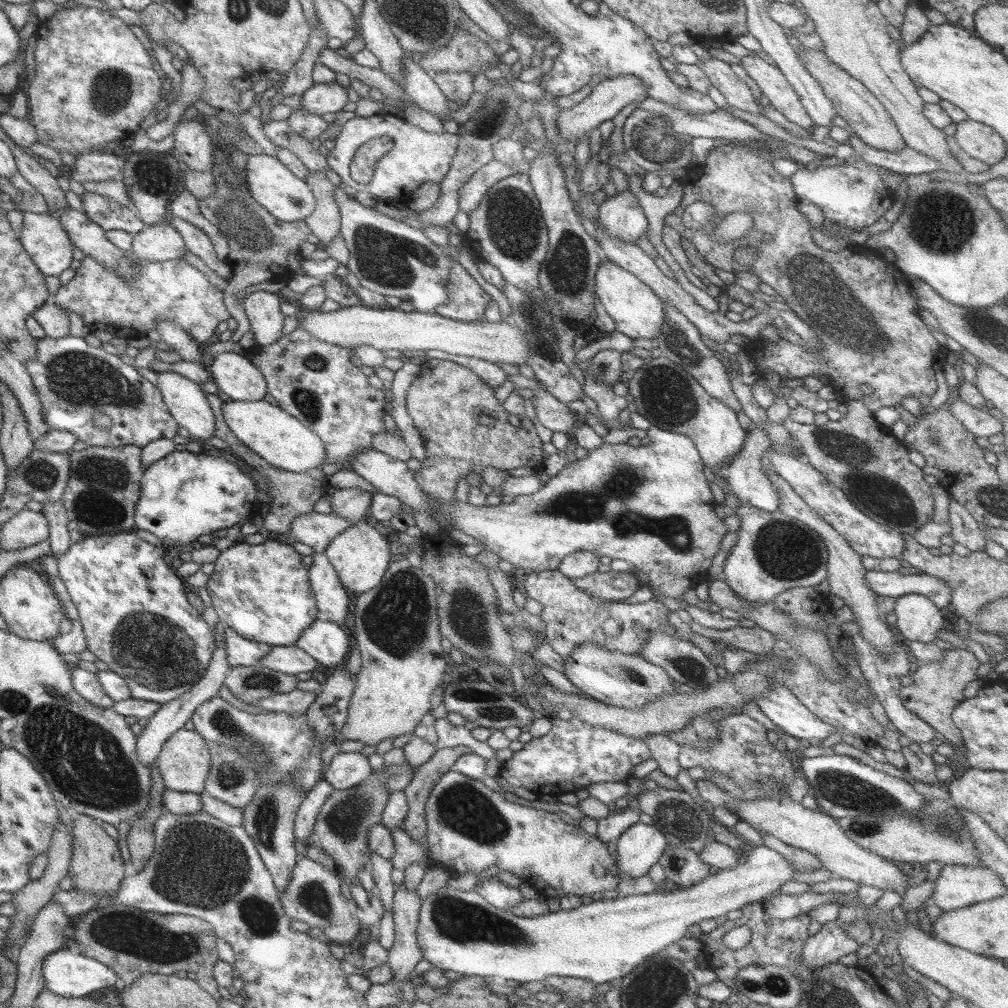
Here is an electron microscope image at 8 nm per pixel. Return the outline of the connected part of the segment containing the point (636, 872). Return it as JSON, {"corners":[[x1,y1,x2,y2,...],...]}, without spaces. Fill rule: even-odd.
{"corners":[[637,822,625,830,618,839,615,858,618,873,630,878,644,876,669,843,655,826]]}

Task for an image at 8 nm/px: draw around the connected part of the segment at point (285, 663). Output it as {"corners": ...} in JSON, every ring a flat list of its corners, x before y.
{"corners":[[290,645,272,647,259,664,276,672,297,676,300,672,312,672,317,667,318,661,306,651]]}

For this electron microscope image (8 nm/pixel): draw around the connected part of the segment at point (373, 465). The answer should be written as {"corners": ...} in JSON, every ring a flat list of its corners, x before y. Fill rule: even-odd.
{"corners":[[650,426,647,429,647,436,651,442,649,445,631,446,626,444,602,444,596,448,596,450,588,451,588,454,583,459,576,459,575,461,567,463,556,475,550,477,548,482,545,482,538,491,529,495,515,496,512,502,503,502,498,505,471,505,469,502,464,503,457,501,456,499,450,501,448,505,438,505,436,501,432,501,426,492,422,491,418,481,415,479,415,472,408,468,406,461,392,458,383,452,374,450,372,448,366,448,362,452,358,452,352,460,352,470,362,476,364,480,368,481,368,484,372,484,376,488,376,493,386,494,398,498,400,502,404,502,408,508,412,510,418,510,418,512,426,512,428,516,434,516,436,510,440,510,442,514,446,514,446,518,450,520,449,528,456,528,475,538,477,542,486,544,487,549,490,552,498,555,502,560,509,562,515,567,516,574,522,574,523,572,529,571,533,573,557,570,560,562,566,557,572,555,572,552,592,552,598,557,610,557,613,560,625,560,627,563,632,564,634,569,642,571,646,575,650,576,651,589,655,590,655,593,660,593,665,597,670,597,681,601,681,609,685,609,688,606,681,597,688,589,695,588,700,582,700,574,706,572,712,565,713,558,717,555,720,549,720,542,724,538,725,534,728,533,728,528,724,524,724,520,719,518,715,511,715,505,717,504,712,491,708,487,710,481,710,475,706,471,704,462,700,458,698,450,696,450,694,442,688,438,688,436,681,435,676,432,666,432,658,426]]}

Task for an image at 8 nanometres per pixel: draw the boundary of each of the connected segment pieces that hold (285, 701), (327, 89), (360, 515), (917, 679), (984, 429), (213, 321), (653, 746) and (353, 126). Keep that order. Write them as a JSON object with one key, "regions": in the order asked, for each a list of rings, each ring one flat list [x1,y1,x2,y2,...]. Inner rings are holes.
{"regions":[[[297,689,285,694,276,694,255,703,254,706,260,705,269,713,283,713,287,716,298,717,308,711,318,696,319,692,302,693]],[[313,84,302,96,302,112,322,117,342,111,349,101,346,87,340,84]],[[358,487,336,490,332,495,331,513,338,518,354,522,367,519,368,508,372,502,372,493]],[[950,648,944,649,944,658,930,662,930,664,915,665,911,677,912,685,903,686,899,690,899,696,906,711,924,720,926,724,936,730,938,737,950,745,962,744,962,737,958,727,951,719,952,712,965,700,964,688,968,682,978,680,978,666,980,662,974,654,966,649]],[[960,399,950,402,946,407,970,434,978,438,989,438,1001,432,1002,420,988,414,987,409,974,408]],[[90,256,81,261,74,277,67,284,60,284,51,301,62,309,78,314,92,330,104,330,114,337,138,342,148,330,156,327,156,319,168,319,202,346,214,336,216,326,231,317,224,304,223,290,209,284,204,272,192,264,186,264,181,258,148,262,136,257,130,280,124,280]],[[648,734,644,740,650,750,650,758,658,762,658,770,676,778,681,770,678,762,680,745,672,737,662,734]],[[394,115,370,116,362,118,355,116,348,120,335,139,336,147,327,156,327,165,342,179,341,186,350,186,352,190,368,191,382,202,396,202,407,205,410,198,422,183,440,183,444,175,450,172,452,158,456,155,458,134,444,132,442,134,426,133],[377,137,387,137,393,141,393,148,378,160,373,177,368,184,358,184,349,174,349,165,356,150]]]}

